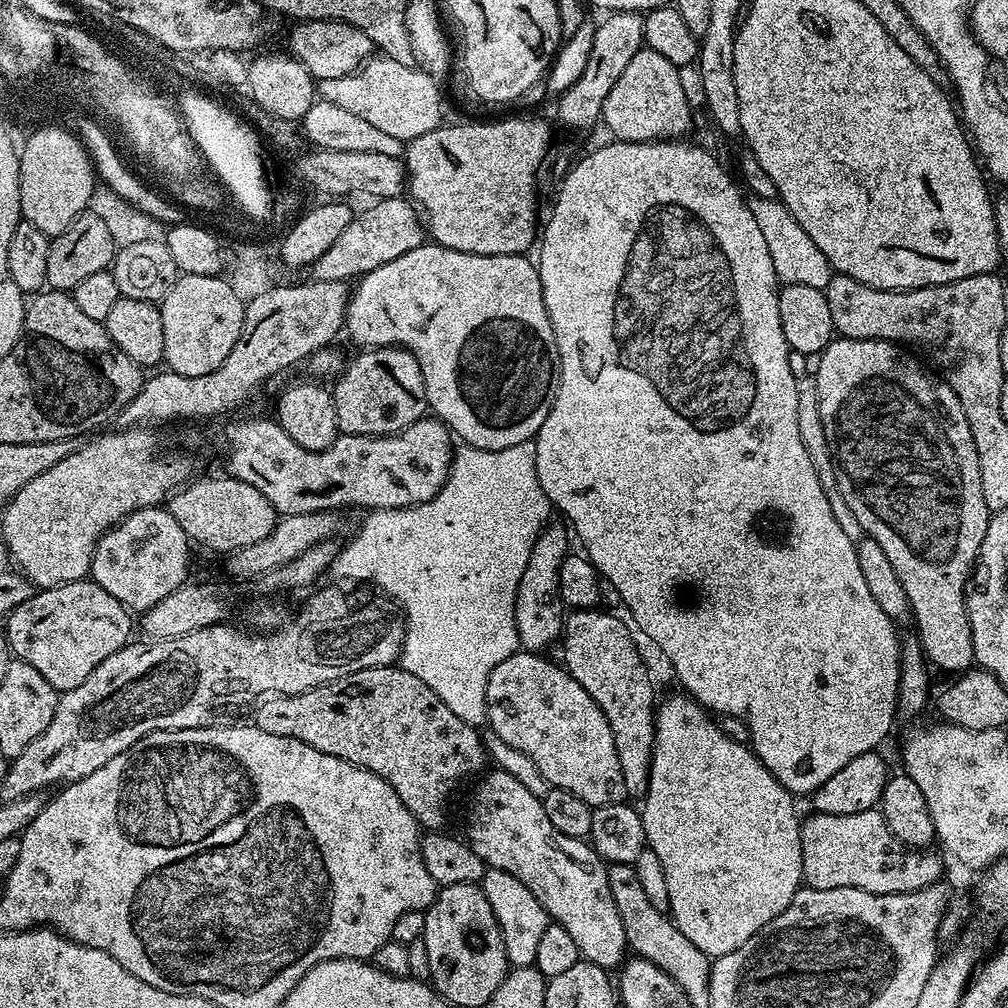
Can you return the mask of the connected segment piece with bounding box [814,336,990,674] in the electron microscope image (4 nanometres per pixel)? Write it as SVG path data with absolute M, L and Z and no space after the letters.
M849 336L833 338L824 347L823 352L819 353L816 362L814 379L818 398L818 414L824 427L826 442L832 450L832 461L838 478L838 490L842 490L842 498L846 498L846 506L850 506L854 518L858 518L858 526L862 526L864 536L882 546L887 561L893 566L898 581L901 582L902 589L906 592L906 598L911 608L911 619L916 620L916 632L920 635L918 643L920 651L924 653L924 659L933 669L941 668L944 672L952 672L951 674L969 671L973 667L976 655L964 594L968 591L972 570L975 568L980 554L982 538L986 538L986 526L990 513L986 506L986 498L980 500L982 482L978 470L978 450L974 450L974 434L970 434L970 422L966 422L962 402L958 402L958 394L954 394L954 390L950 390L947 382L935 371L925 367L911 351L905 350L899 344L891 344L889 340L855 340Z

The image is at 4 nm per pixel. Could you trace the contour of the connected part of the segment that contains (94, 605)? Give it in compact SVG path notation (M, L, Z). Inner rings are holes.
M91 578L83 580L75 580L69 584L59 584L56 588L46 588L37 591L35 594L28 597L26 602L22 602L14 609L13 612L6 618L6 631L8 634L8 644L12 647L13 657L22 662L29 663L30 666L38 670L48 681L50 686L56 689L60 694L74 690L78 686L82 686L82 682L86 682L86 678L90 678L90 674L94 674L94 670L98 670L98 666L102 666L102 662L106 662L106 658L110 658L110 654L114 654L118 650L122 650L129 643L132 628L134 632L134 620L130 615L129 609L124 607L122 602L118 602L118 598L114 598L114 594L106 594L106 590L102 590L102 586L98 586Z

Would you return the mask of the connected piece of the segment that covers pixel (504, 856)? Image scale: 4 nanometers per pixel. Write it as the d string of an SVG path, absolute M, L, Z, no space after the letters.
M488 770L475 784L476 793L468 808L468 847L484 859L488 868L514 874L514 878L518 878L518 882L522 882L522 886L526 886L526 890L530 890L530 894L534 894L534 898L542 902L542 906L548 911L549 921L562 926L562 930L567 930L570 938L574 938L583 959L605 970L619 969L625 963L624 955L629 955L630 949L626 930L622 928L622 918L618 916L618 906L614 906L610 894L608 864L600 859L591 843L579 836L567 836L558 831L546 814L543 799L530 794L517 778L504 771Z

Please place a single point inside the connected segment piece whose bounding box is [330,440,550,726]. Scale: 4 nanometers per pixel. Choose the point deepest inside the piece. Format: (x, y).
(430, 557)

